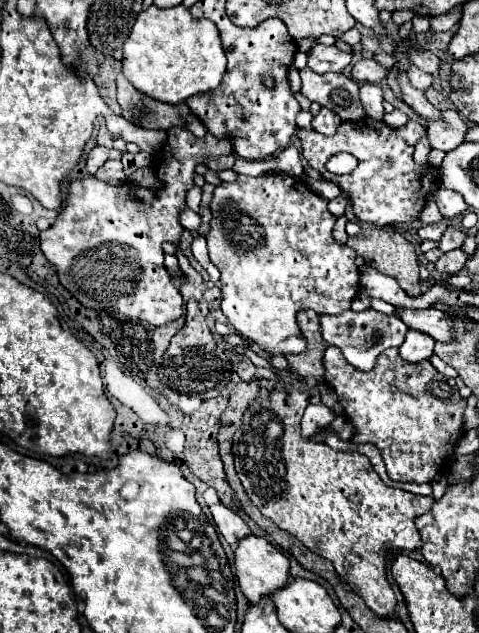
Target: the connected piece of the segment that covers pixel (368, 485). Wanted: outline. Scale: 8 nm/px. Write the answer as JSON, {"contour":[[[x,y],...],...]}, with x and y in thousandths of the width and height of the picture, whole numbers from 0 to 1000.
{"contour":[[[587,605],[566,621],[545,621],[511,649],[507,675],[486,687],[491,741],[520,788],[553,817],[574,823],[591,839],[616,845],[649,870],[691,886],[712,915],[758,943],[779,968],[791,975],[820,975],[829,946],[804,912],[808,880],[825,870],[866,870],[875,864],[879,848],[862,820],[900,807],[908,788],[808,769],[779,744],[775,728],[754,716],[708,716],[687,703],[633,694],[624,665],[641,643],[641,630],[641,621]]]}

